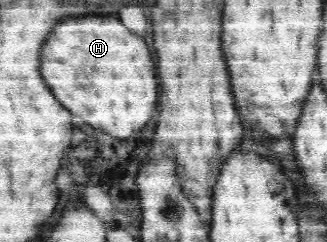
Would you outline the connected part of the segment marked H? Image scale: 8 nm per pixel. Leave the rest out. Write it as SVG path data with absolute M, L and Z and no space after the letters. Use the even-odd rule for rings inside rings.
M116 18L68 20L68 24L60 24L60 28L56 28L56 36L52 36L52 40L48 40L48 48L44 48L44 76L48 76L48 84L52 84L52 92L60 96L60 104L64 104L64 108L80 116L90 126L102 128L106 134L116 138L130 138L134 132L142 130L158 106L156 66L146 42L124 28Z

